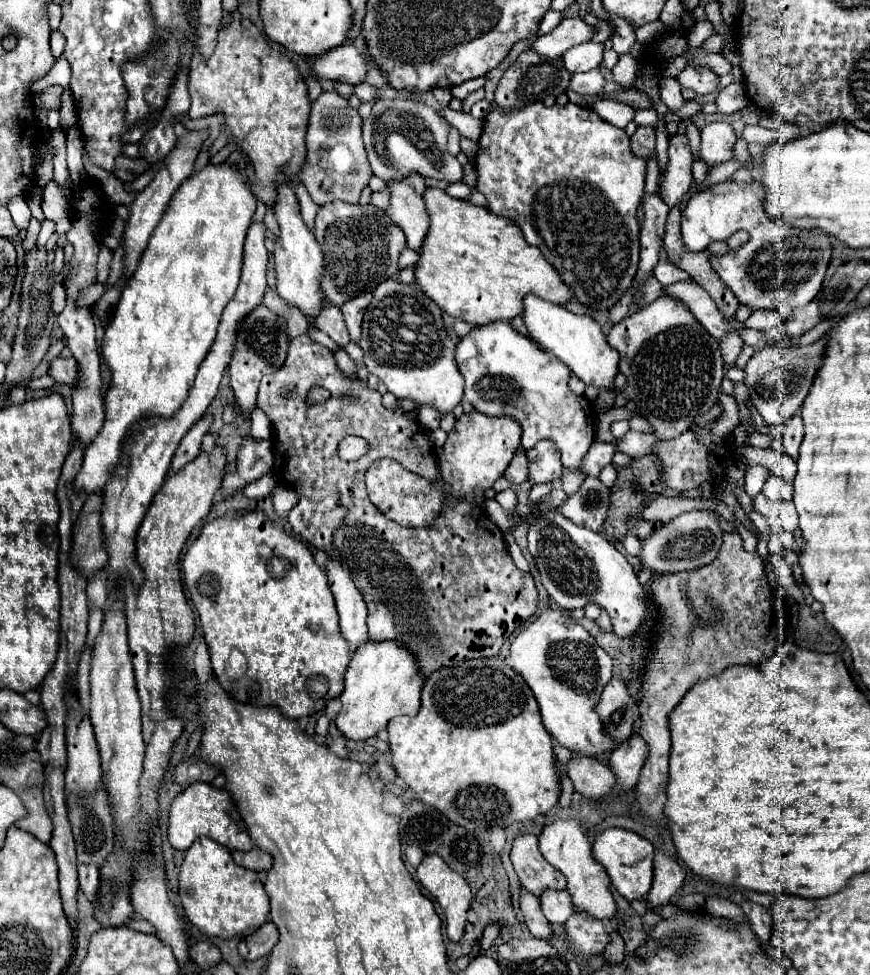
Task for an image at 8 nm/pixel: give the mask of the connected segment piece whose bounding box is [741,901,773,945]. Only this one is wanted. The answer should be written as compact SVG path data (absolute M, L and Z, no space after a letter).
M743 901L741 909L747 915L755 935L761 939L763 945L767 945L769 937L771 937L771 931L773 931L773 915L771 915L771 911L767 911L765 907L761 907L761 905L753 903L753 901Z

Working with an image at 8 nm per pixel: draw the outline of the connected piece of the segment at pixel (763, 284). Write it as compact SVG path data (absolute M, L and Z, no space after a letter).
M753 179L751 183L715 183L689 199L681 221L683 241L689 251L705 251L711 243L729 239L735 231L745 229L751 239L743 247L711 257L711 267L721 281L735 293L741 305L753 309L805 307L823 285L825 271L833 257L833 245L823 231L799 231L771 219L763 203L765 189L761 179Z

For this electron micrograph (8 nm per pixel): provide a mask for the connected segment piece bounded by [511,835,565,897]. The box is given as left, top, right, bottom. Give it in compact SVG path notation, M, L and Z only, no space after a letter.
M519 835L513 841L511 861L521 885L535 897L541 897L547 889L565 889L565 875L543 859L539 851L539 839L535 835Z

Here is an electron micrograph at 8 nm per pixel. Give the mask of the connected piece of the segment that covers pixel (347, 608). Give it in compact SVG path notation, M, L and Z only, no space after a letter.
M325 553L325 557L325 569L329 575L331 591L337 601L341 633L349 641L351 651L355 651L359 643L367 641L367 607L361 593L353 585L349 569L331 555Z

